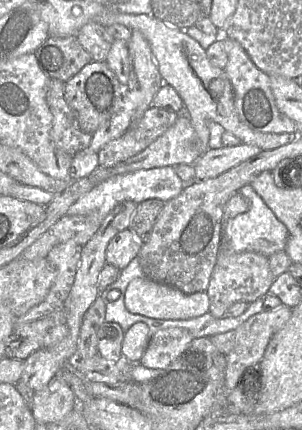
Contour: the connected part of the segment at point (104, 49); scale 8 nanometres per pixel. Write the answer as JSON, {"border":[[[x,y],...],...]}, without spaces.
{"border":[[[94,21],[85,24],[77,33],[77,38],[96,62],[106,61],[115,40],[107,27]]]}

